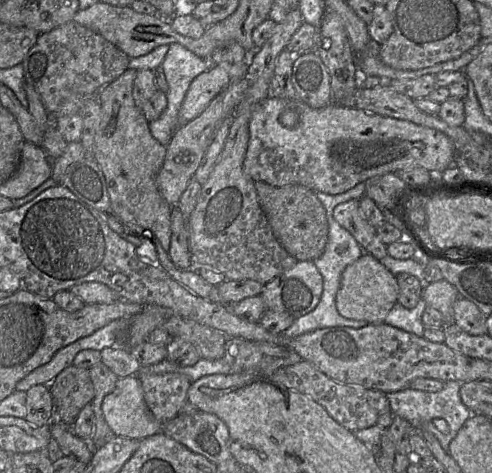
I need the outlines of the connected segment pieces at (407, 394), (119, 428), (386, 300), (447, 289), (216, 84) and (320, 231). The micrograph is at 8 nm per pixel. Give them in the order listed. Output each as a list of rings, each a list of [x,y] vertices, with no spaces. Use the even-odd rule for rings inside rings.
[[[449,380],[444,382],[442,390],[437,392],[426,392],[407,388],[405,390],[386,393],[390,402],[391,412],[409,421],[417,429],[423,429],[432,433],[438,440],[442,449],[449,453],[449,444],[457,435],[465,421],[472,415],[470,409],[462,402],[460,387],[462,382]],[[434,419],[444,419],[448,425],[448,433],[439,431]]]
[[[137,375],[121,377],[102,403],[105,420],[118,437],[138,439],[162,432],[162,426],[148,409]]]
[[[362,255],[348,265],[341,275],[336,295],[336,308],[348,319],[363,320],[369,324],[384,323],[384,319],[397,302],[399,285],[396,277],[372,255]]]
[[[444,279],[434,283],[426,283],[422,289],[423,300],[427,306],[441,312],[444,326],[455,323],[453,304],[459,296],[457,289]]]
[[[220,64],[198,75],[190,84],[179,110],[179,126],[195,119],[231,83],[228,70]]]
[[[255,182],[259,204],[265,213],[275,238],[298,261],[314,261],[326,247],[329,224],[326,210],[316,192],[302,185],[272,186]]]

